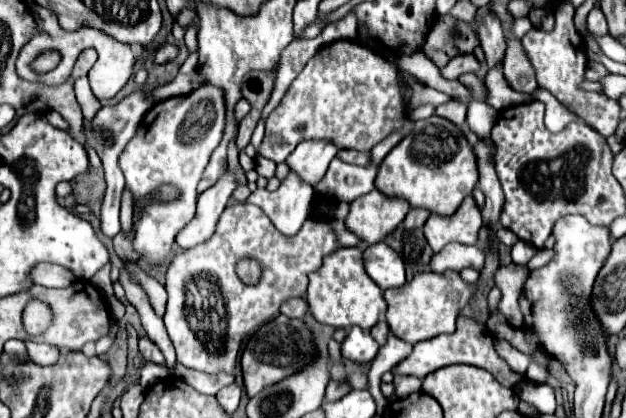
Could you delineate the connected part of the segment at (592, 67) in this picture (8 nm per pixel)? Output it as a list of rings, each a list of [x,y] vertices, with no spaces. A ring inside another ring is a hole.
[[[589,61],[585,71],[585,79],[598,82],[608,74],[608,70],[602,64]]]

